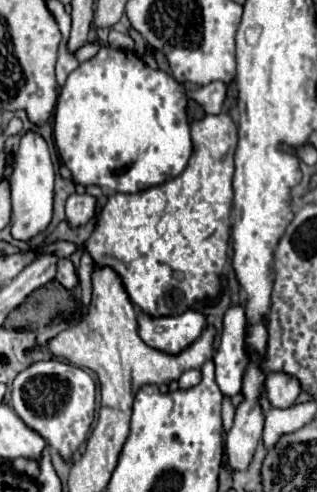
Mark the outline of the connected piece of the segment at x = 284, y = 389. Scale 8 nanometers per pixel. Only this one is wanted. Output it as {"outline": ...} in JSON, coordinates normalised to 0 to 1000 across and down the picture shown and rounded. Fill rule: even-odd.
{"outline":[[[855,756],[842,764],[836,801],[861,829],[912,829],[931,821],[937,805],[950,801],[950,780],[931,764],[912,764],[899,756]]]}

